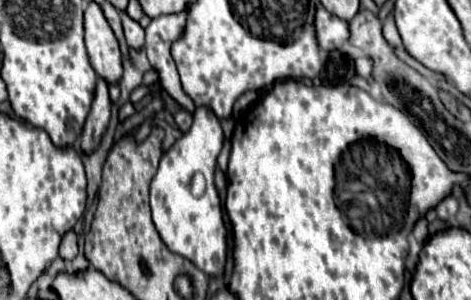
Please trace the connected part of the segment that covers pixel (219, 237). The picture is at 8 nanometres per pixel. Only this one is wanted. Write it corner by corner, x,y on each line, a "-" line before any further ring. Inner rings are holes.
197,107
193,113
191,129
175,141
175,145
163,153
159,169
151,181
151,213
153,223
169,251
187,257
209,277
223,275
227,261
227,229
223,223
221,201
213,185
215,159
223,145
223,131
217,115
209,107
-
195,173
203,173
207,189
201,197
191,193
191,179

